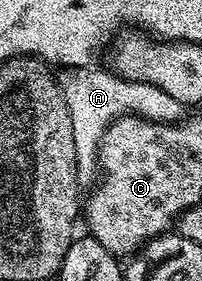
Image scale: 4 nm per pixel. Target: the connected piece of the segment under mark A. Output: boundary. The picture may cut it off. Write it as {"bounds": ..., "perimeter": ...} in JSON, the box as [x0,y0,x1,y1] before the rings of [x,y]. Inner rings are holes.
{"bounds":[58,65,182,189],"perimeter":[[[100,65],[61,70],[58,82],[66,109],[70,109],[70,125],[74,125],[76,179],[84,189],[91,188],[98,178],[100,142],[114,120],[123,115],[139,115],[141,119],[152,119],[155,123],[175,123],[182,115],[182,104],[174,101],[170,93],[162,93],[162,89],[142,81],[124,79],[111,69],[103,71]]]}

